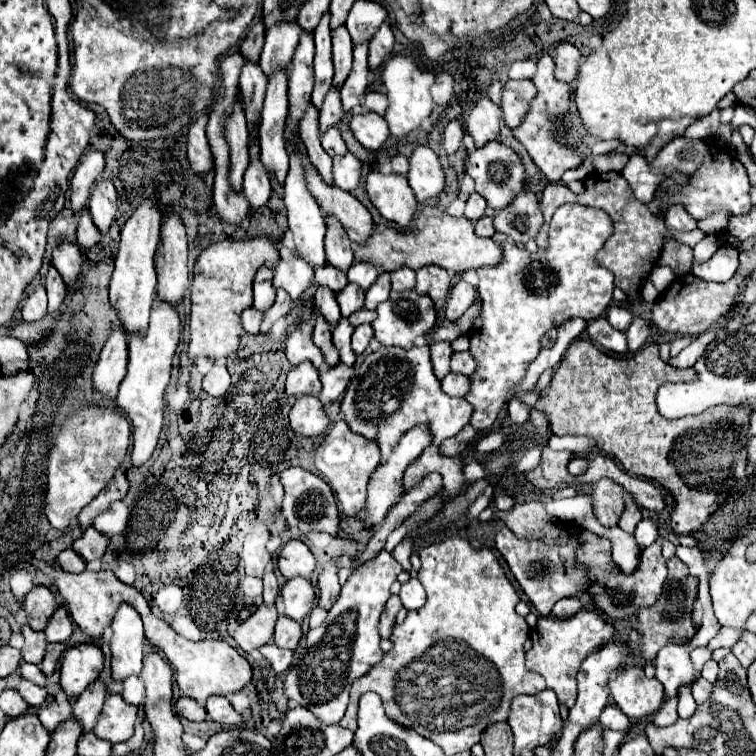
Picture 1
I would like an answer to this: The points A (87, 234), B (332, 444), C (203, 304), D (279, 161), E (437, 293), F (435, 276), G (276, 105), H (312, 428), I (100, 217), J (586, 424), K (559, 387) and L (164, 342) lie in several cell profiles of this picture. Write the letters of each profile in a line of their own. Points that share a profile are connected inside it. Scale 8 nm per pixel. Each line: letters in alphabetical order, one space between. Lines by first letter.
A
B
C
D G
E F
H
I
J K
L

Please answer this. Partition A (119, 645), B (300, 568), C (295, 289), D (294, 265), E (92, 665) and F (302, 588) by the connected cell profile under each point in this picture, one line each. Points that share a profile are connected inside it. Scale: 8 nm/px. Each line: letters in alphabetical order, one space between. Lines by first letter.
A
B
C D
E
F

